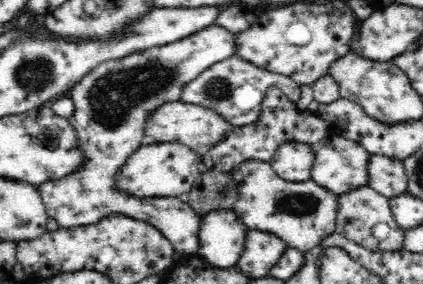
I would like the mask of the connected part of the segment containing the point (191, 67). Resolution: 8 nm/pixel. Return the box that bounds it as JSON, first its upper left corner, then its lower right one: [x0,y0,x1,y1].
[38,26,234,254]

